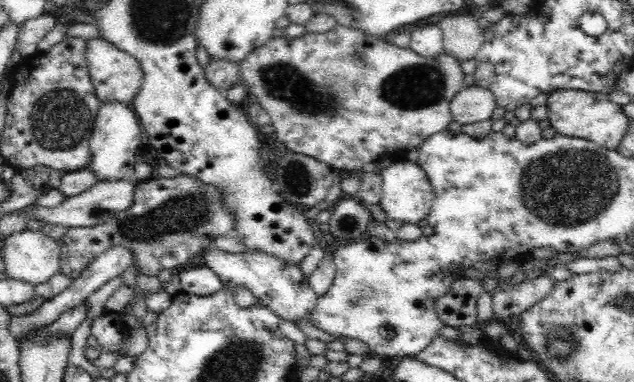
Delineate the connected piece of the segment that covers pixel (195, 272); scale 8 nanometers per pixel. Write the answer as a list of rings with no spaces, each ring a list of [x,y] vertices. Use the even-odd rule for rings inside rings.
[[[205,265],[181,268],[178,277],[181,282],[181,293],[184,294],[207,297],[223,288],[220,277]]]

